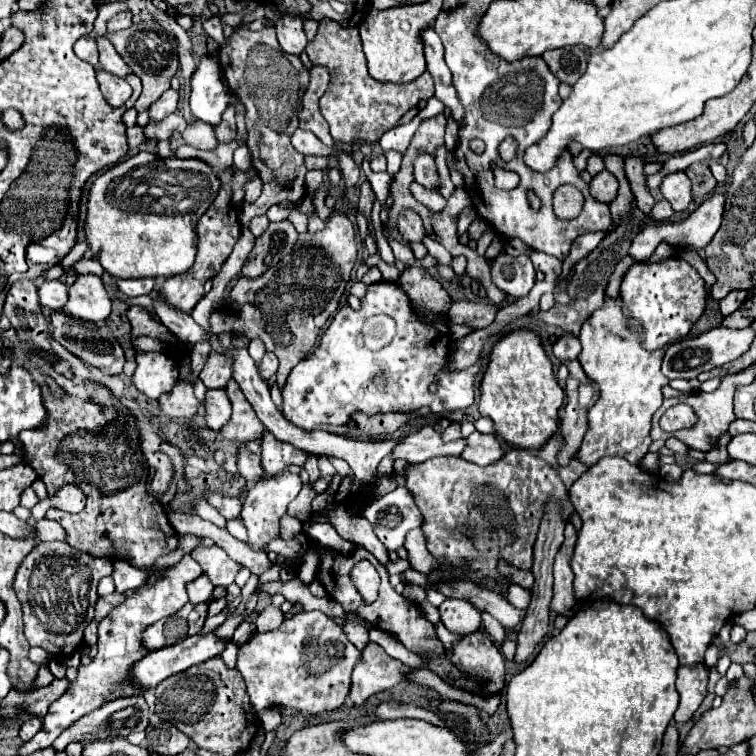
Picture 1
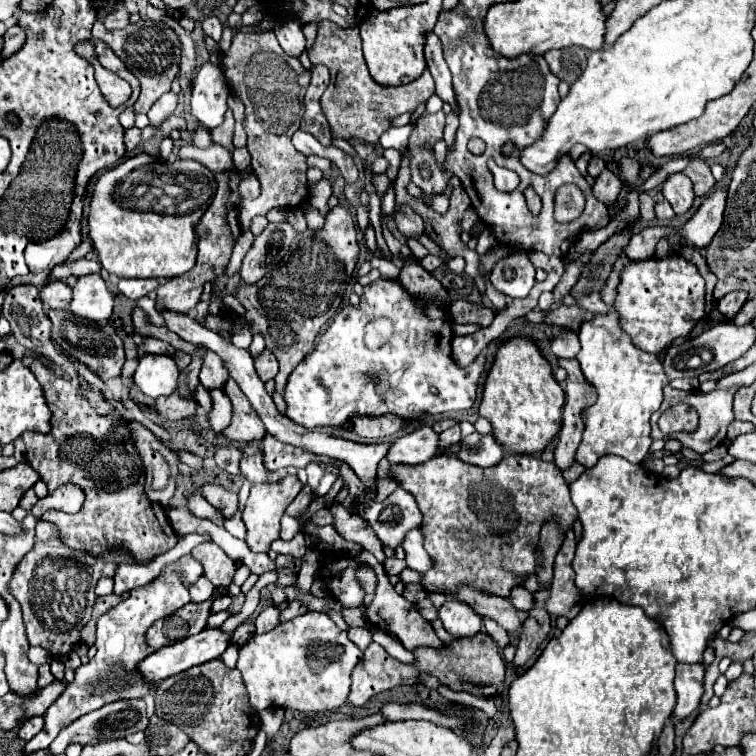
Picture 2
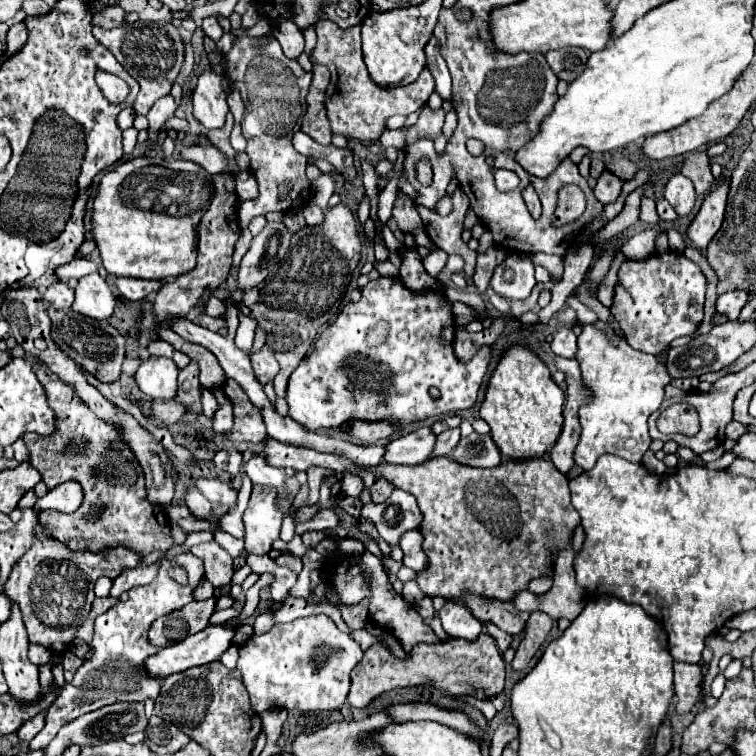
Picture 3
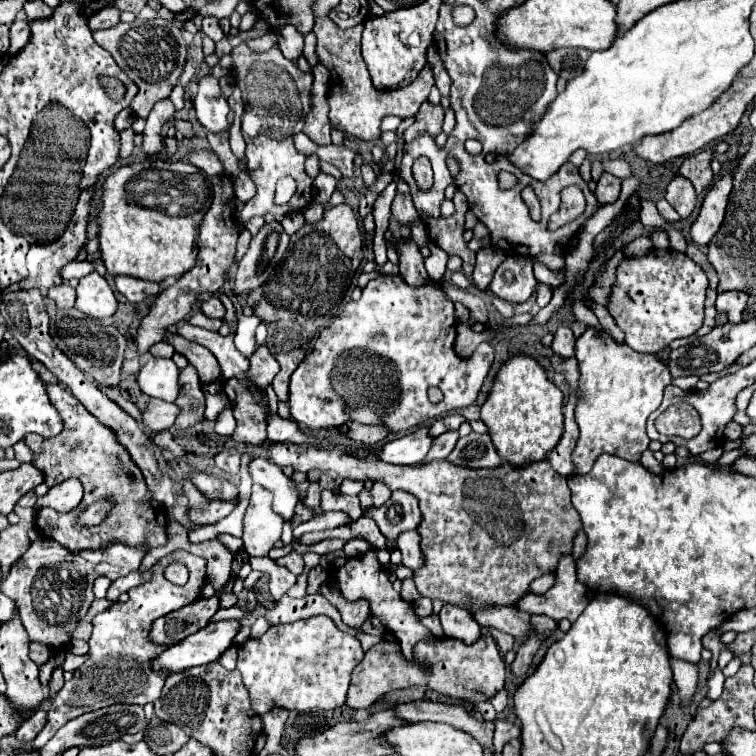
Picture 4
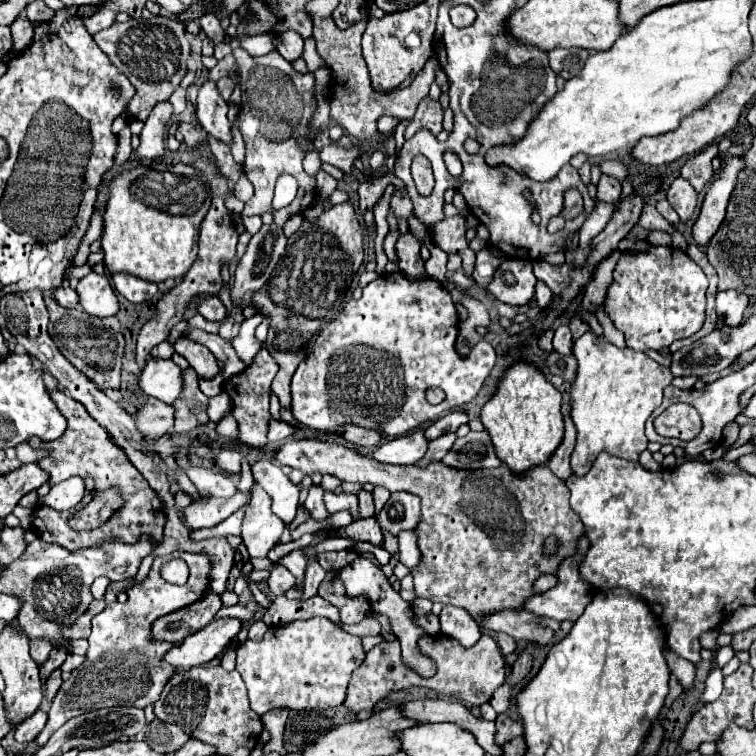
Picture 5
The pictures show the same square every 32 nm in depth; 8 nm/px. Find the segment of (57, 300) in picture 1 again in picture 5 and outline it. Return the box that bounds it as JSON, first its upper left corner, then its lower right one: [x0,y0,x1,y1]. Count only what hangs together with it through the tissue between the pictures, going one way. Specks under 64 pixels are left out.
[54,284,78,308]

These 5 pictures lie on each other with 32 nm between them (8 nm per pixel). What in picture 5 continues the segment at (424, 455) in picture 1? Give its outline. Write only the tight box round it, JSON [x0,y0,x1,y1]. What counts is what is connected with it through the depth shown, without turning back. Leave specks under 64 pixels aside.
[370,430,428,464]

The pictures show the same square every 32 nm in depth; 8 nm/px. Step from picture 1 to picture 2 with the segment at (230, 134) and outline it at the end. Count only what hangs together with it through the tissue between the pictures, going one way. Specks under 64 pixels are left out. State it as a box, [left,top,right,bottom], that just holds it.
[210,110,234,152]

